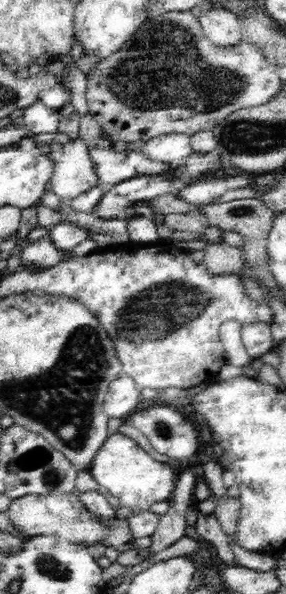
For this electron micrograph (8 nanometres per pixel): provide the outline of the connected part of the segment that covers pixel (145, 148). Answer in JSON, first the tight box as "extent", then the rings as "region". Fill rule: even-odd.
{"extent":[133,133,193,167],"region":[[[176,133],[152,139],[147,144],[135,143],[133,148],[144,152],[144,156],[150,160],[158,160],[164,164],[173,165],[173,167],[186,165],[190,153],[193,152],[190,136]]]}

